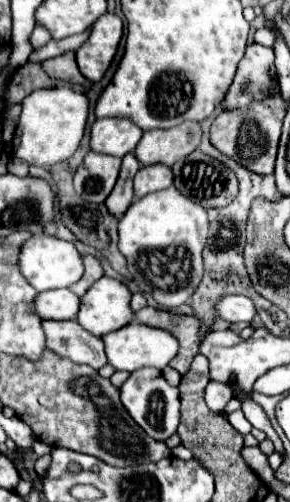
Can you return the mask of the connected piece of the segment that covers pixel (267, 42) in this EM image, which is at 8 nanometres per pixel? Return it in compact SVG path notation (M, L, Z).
M260 28L260 30L256 30L256 36L254 36L254 42L258 42L258 44L262 44L262 46L268 46L268 48L274 48L274 34L272 34L272 30L268 30L268 28Z

